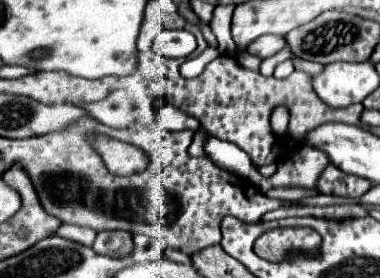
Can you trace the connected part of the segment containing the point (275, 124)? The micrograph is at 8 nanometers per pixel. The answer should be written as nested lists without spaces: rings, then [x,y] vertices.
[[[276,106],[276,110],[270,116],[272,120],[272,132],[276,132],[278,136],[284,136],[288,132],[288,108],[286,106]]]

